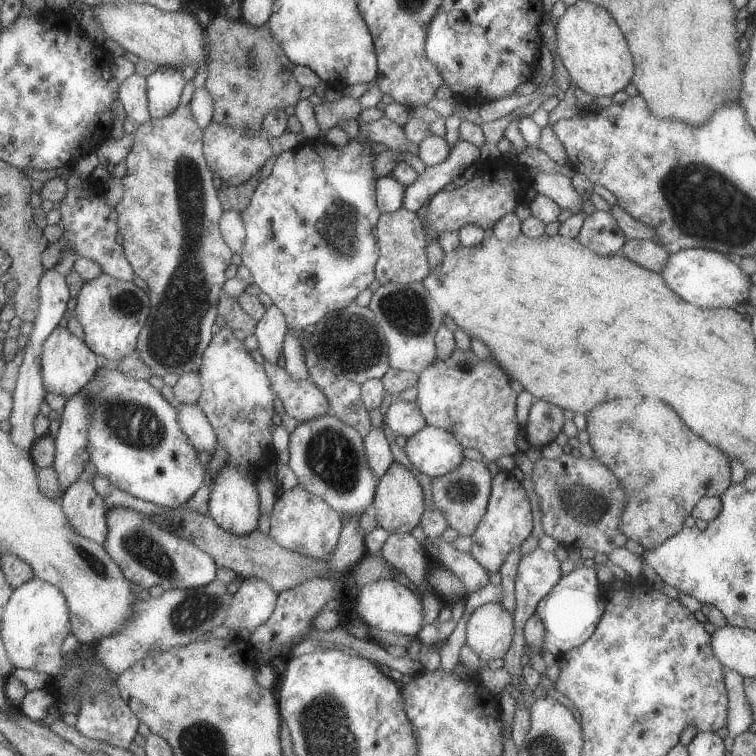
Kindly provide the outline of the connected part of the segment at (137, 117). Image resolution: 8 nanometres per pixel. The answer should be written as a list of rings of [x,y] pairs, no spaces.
[[[137,74],[125,78],[118,84],[118,97],[125,116],[134,125],[141,125],[150,120],[146,98],[146,80]]]

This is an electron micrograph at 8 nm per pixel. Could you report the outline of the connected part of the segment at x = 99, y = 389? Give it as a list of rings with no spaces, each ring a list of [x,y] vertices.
[[[103,365],[96,372],[95,375],[83,386],[82,396],[87,404],[88,411],[88,428],[86,435],[86,452],[88,455],[88,462],[95,467],[94,472],[101,474],[109,480],[110,484],[119,489],[120,491],[130,494],[132,497],[141,499],[144,502],[150,502],[151,504],[165,506],[170,508],[176,508],[179,506],[185,506],[187,500],[195,494],[199,489],[199,486],[203,484],[205,479],[208,478],[207,469],[201,466],[198,462],[197,452],[192,448],[192,445],[187,441],[185,434],[180,430],[178,426],[178,419],[176,414],[176,408],[173,403],[167,402],[161,397],[159,391],[157,391],[148,380],[133,379],[126,376],[123,372],[120,372],[116,365]]]

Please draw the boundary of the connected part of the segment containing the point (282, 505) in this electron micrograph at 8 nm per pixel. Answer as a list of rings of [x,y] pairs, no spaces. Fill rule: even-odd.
[[[301,486],[281,491],[277,487],[276,502],[270,513],[268,536],[278,546],[311,559],[324,559],[331,554],[342,530],[342,517],[321,498]]]

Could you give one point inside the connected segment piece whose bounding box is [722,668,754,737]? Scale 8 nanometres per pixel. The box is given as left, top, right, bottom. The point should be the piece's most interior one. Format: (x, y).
(738, 717)

